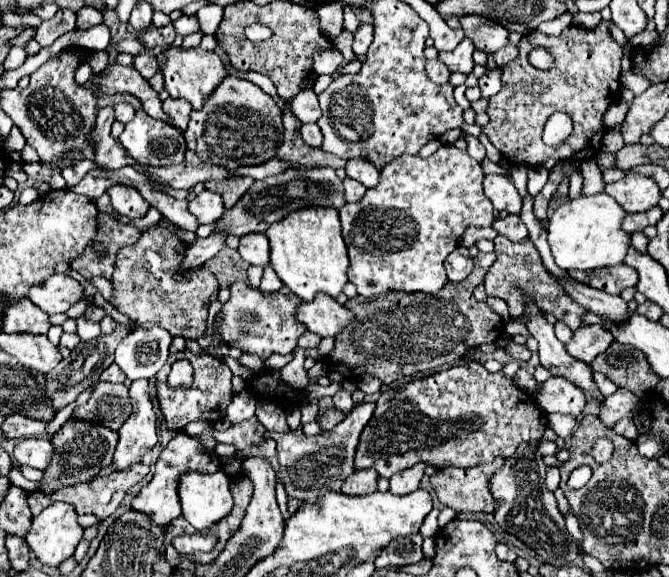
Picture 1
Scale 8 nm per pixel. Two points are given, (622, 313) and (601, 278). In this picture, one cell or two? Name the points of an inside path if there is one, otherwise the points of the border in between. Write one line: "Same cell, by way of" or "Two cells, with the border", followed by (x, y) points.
Two cells, with the border (571, 278), (592, 286), (594, 289), (606, 291), (606, 293), (611, 293), (612, 295), (621, 295)

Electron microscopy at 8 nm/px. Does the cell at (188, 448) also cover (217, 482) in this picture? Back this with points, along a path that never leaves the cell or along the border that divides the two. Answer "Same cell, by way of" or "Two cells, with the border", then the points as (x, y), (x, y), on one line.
Two cells, with the border (181, 515), (181, 503), (178, 495), (179, 478), (182, 478), (183, 474), (193, 472), (212, 474), (217, 472), (218, 469), (222, 468)

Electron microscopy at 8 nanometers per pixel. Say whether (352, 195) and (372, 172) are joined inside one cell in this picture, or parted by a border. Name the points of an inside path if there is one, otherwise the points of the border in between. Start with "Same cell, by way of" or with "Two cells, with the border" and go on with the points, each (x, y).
Two cells, with the border (347, 176), (351, 177), (352, 179), (356, 179), (356, 181), (360, 181), (360, 183), (363, 183), (367, 188)

